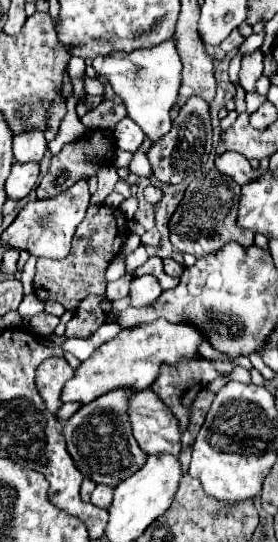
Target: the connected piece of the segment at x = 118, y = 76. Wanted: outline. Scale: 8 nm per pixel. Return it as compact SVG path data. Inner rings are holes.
M173 39L159 43L151 49L133 51L129 55L111 53L107 57L97 57L93 59L93 63L101 63L99 75L109 79L117 97L127 105L127 115L141 127L141 131L151 139L151 143L161 139L171 129L169 109L177 99L183 67Z

